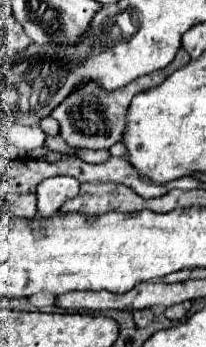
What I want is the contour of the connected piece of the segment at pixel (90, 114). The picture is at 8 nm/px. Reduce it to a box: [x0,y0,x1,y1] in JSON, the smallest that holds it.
[52,49,190,149]

